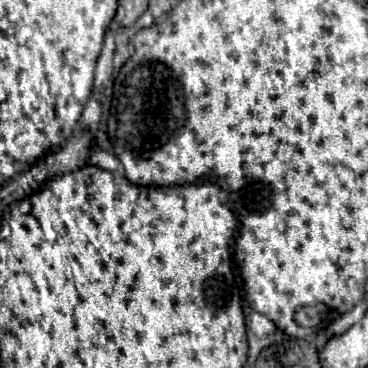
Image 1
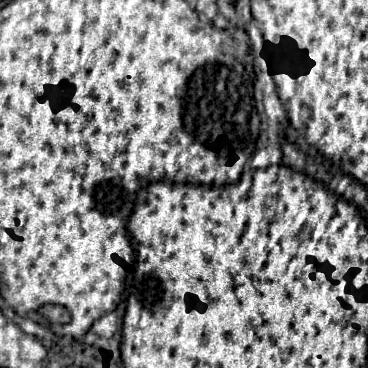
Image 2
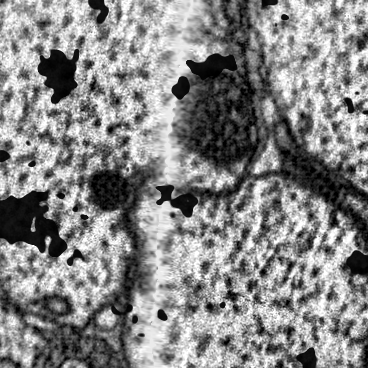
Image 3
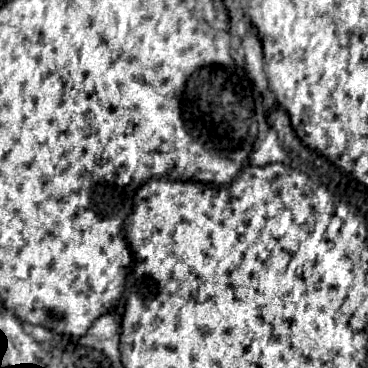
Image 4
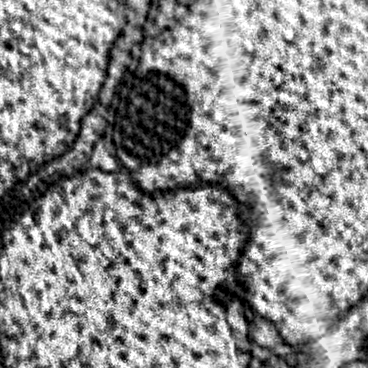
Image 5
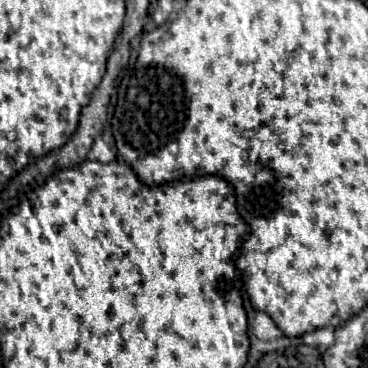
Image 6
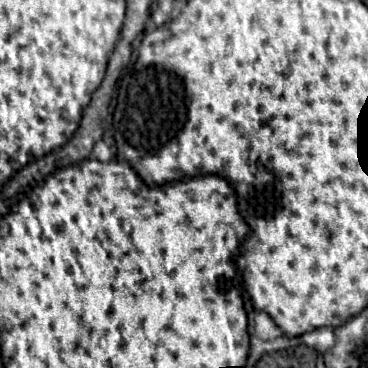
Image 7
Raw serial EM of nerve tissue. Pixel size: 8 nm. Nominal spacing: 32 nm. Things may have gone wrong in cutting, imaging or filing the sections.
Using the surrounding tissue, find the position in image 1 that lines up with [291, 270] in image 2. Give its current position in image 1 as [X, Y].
[76, 270]

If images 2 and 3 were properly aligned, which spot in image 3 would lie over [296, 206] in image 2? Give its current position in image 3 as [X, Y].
[295, 215]

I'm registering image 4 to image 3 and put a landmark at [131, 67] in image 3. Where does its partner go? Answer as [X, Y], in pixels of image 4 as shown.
[130, 76]

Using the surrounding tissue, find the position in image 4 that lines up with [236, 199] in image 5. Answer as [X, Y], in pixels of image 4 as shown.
[133, 192]

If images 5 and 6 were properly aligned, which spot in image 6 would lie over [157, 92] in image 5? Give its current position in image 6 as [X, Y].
[155, 84]

